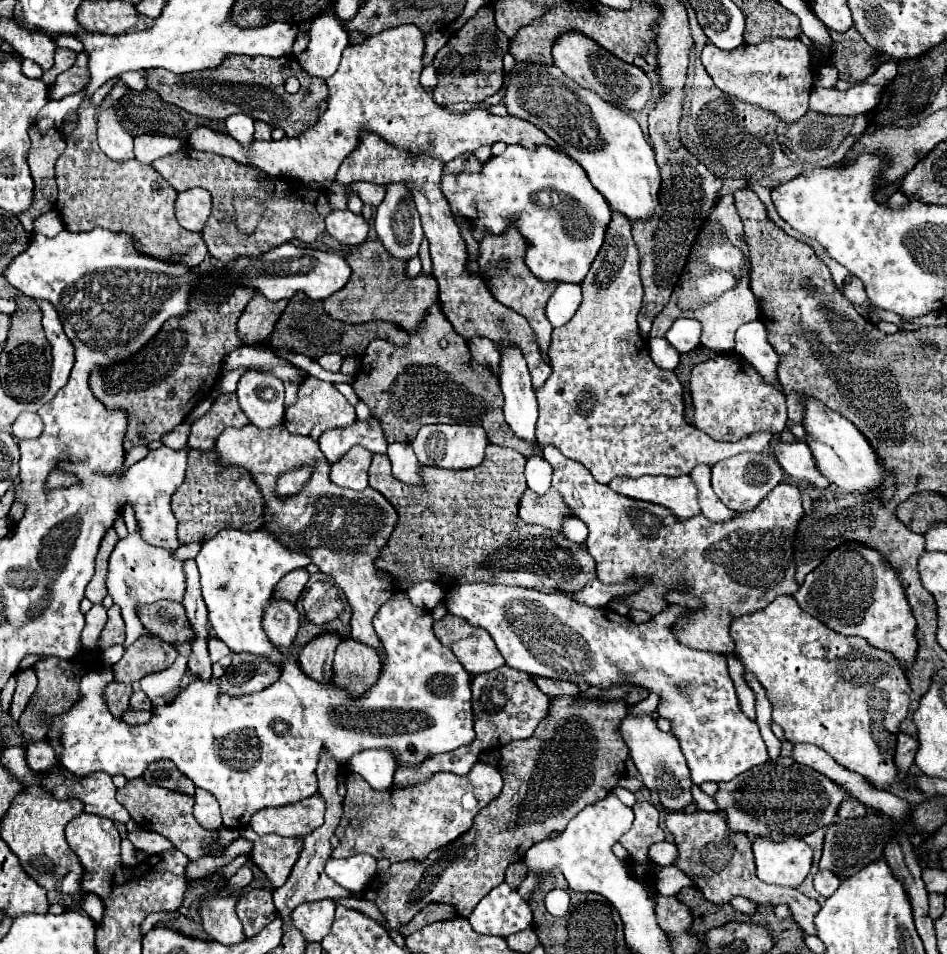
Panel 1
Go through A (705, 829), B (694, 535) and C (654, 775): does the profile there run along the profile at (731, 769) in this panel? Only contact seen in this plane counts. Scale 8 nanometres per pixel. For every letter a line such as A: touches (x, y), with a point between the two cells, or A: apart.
A: apart
B: touches (684, 644)
C: touches (684, 755)

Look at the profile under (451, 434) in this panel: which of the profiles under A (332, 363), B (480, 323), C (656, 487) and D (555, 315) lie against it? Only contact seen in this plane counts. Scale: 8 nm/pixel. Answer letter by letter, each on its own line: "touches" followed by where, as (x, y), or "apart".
A: apart
B: apart
C: apart
D: apart

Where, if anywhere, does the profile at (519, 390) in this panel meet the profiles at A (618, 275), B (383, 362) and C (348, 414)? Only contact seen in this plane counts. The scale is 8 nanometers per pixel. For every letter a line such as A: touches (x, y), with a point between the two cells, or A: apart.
A: touches (537, 417)
B: touches (505, 419)
C: apart

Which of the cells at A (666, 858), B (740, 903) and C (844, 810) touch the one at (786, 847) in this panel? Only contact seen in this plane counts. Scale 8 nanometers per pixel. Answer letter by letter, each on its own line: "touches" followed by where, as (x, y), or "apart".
A: apart
B: apart
C: apart

